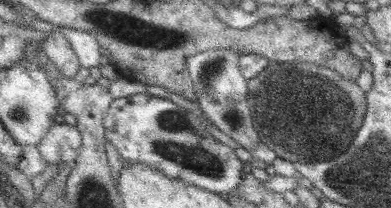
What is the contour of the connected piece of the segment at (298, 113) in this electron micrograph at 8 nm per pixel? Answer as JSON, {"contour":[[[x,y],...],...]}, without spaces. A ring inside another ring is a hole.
{"contour":[[[271,60],[266,70],[247,81],[247,85],[250,91],[247,99],[250,103],[254,127],[260,135],[260,142],[276,152],[278,158],[293,163],[297,161],[314,163],[338,158],[349,149],[367,111],[365,92],[356,82],[342,78],[327,66],[312,62],[282,63]]]}

